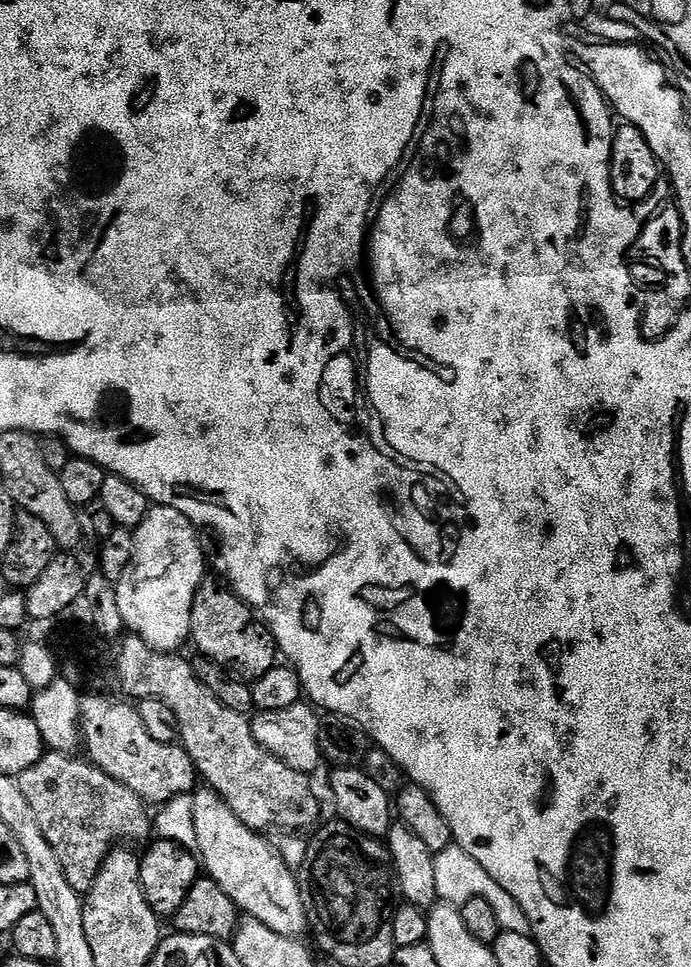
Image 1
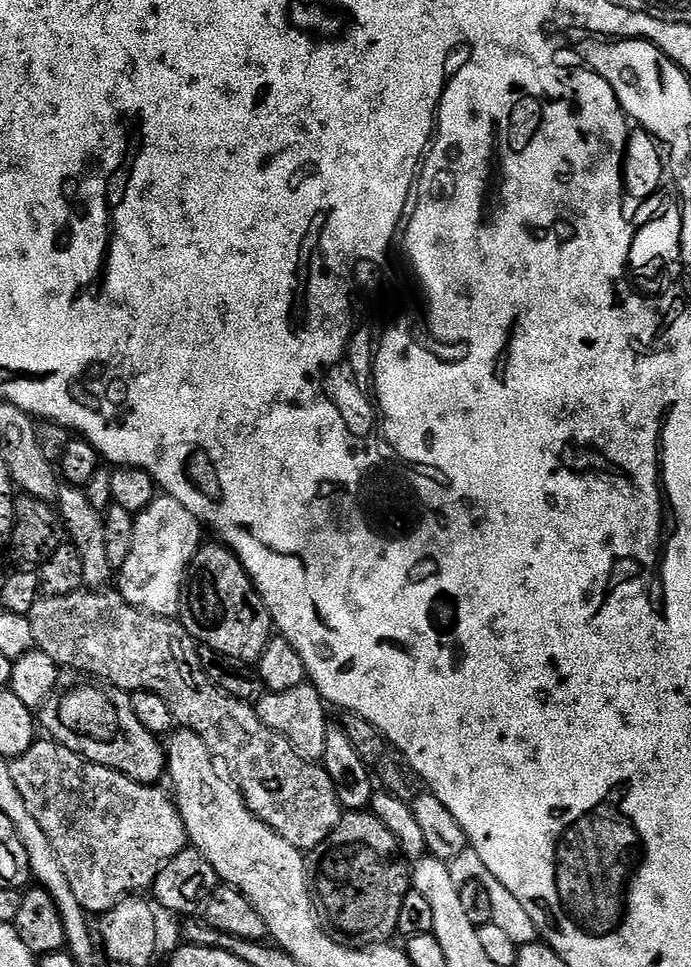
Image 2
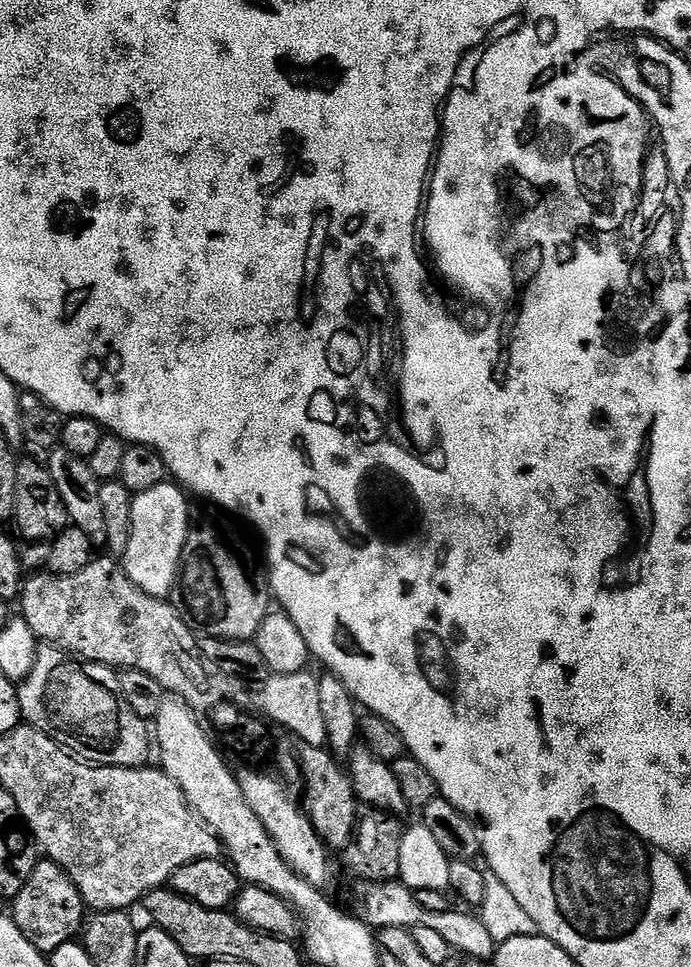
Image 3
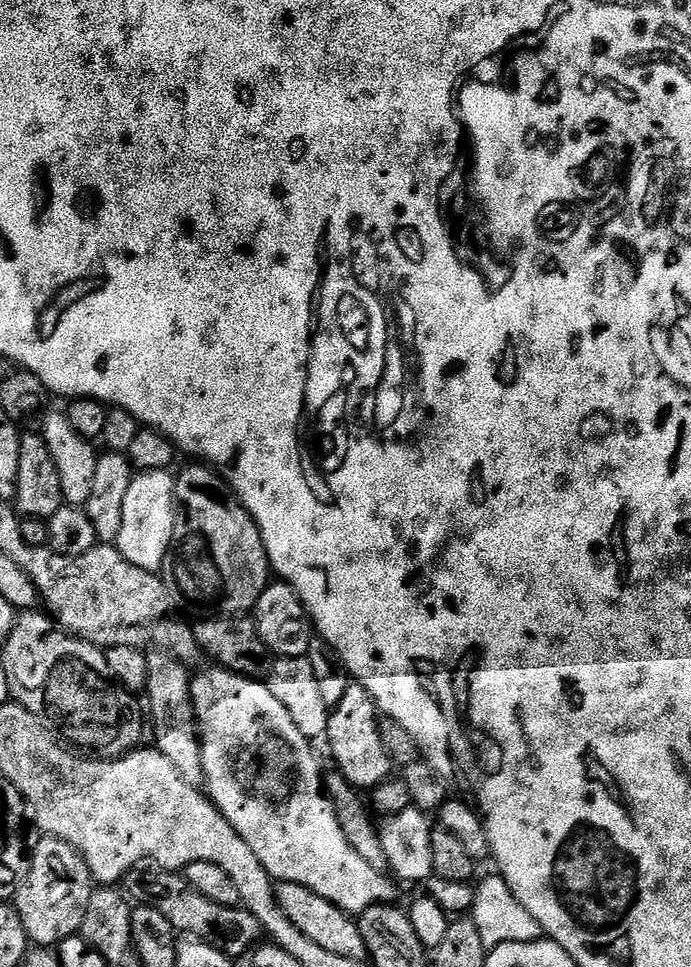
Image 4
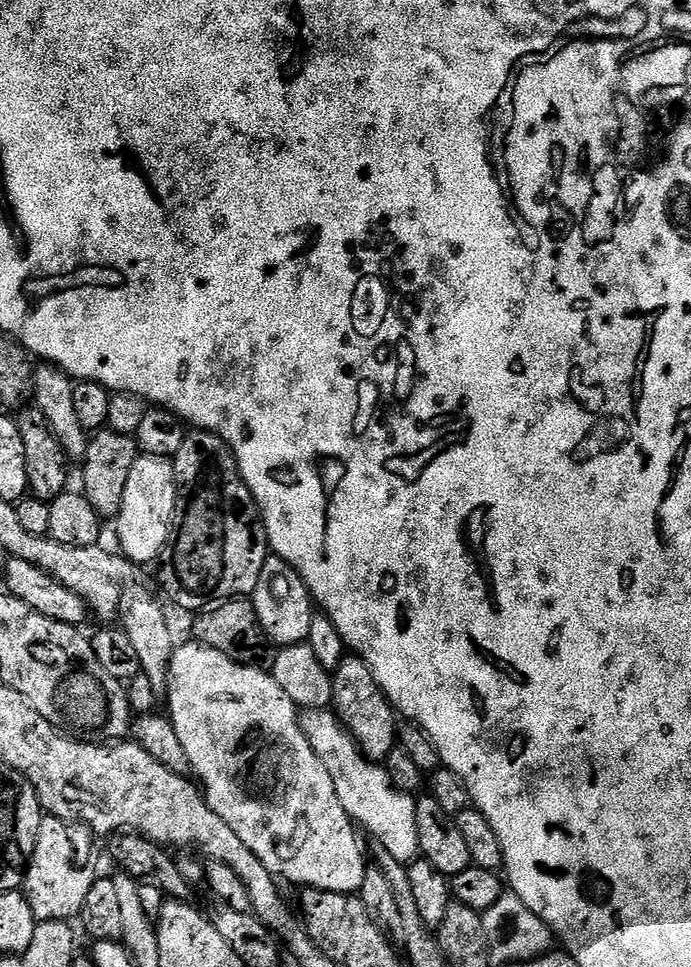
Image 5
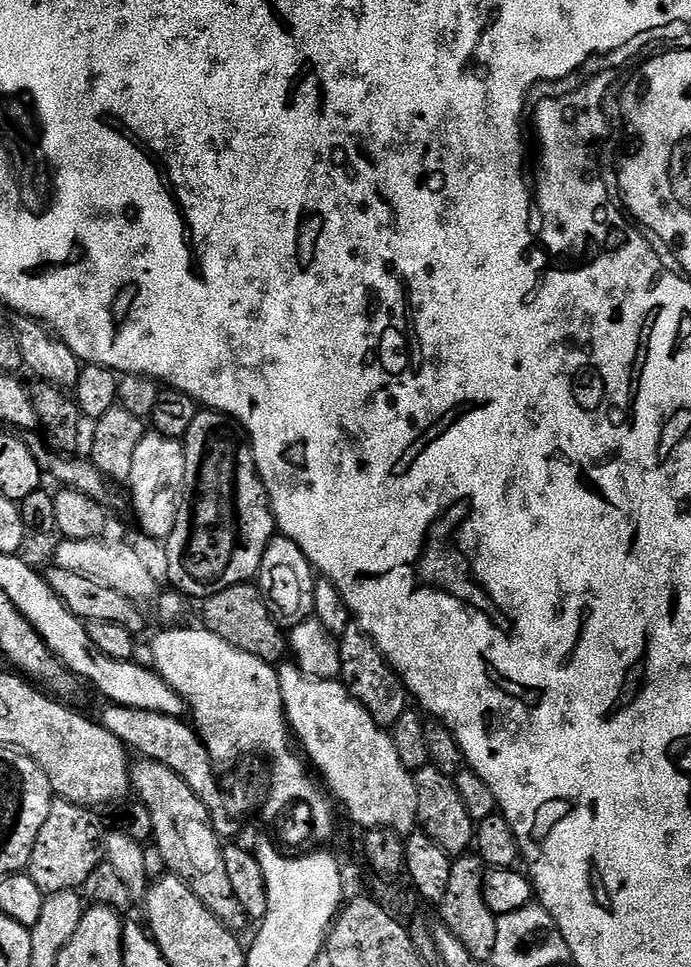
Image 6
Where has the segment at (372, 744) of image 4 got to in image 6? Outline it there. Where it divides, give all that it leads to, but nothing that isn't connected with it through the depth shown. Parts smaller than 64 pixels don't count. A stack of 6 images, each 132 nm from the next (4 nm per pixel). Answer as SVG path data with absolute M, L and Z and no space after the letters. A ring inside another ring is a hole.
M353 622L338 638L340 642L340 674L339 679L344 689L356 699L363 708L378 722L380 727L388 730L402 718L402 714L409 711L410 697L407 688L401 682L396 671L388 664L388 659L378 650L378 646L371 640L359 624Z

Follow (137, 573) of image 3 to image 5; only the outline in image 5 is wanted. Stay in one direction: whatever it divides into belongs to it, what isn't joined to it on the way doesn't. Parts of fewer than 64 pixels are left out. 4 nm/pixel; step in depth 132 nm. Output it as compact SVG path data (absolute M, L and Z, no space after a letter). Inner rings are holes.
M137 455L134 470L130 470L130 482L126 482L122 510L114 520L116 532L120 535L119 551L131 560L133 565L148 564L160 551L163 553L169 547L170 537L174 532L172 519L175 516L177 519L178 516L176 496L178 500L175 463L162 456Z

